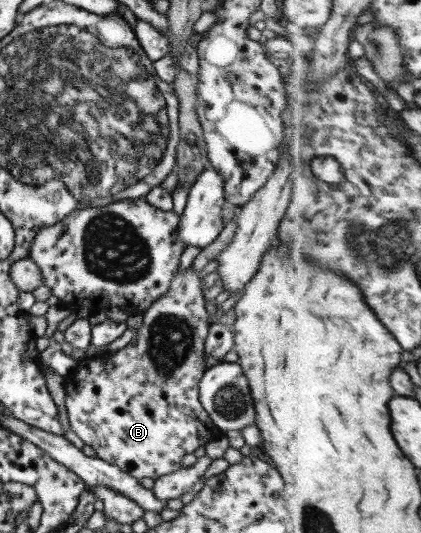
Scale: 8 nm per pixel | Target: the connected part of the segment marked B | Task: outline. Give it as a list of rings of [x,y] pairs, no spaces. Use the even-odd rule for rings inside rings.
[[[193,265],[185,269],[184,273],[176,271],[173,275],[169,289],[165,291],[165,295],[161,295],[142,312],[141,324],[135,330],[131,341],[126,347],[113,352],[108,358],[94,357],[89,362],[80,362],[63,380],[63,389],[65,390],[64,405],[66,409],[67,421],[69,429],[83,441],[83,445],[89,445],[95,451],[95,456],[103,461],[117,466],[121,471],[129,473],[135,479],[149,477],[157,479],[157,477],[171,473],[181,467],[180,461],[183,455],[193,453],[195,449],[204,447],[214,437],[222,435],[221,431],[213,425],[207,412],[198,400],[198,383],[201,375],[206,370],[204,342],[210,324],[207,323],[207,315],[205,313],[203,294],[201,294],[200,279],[195,274]]]

